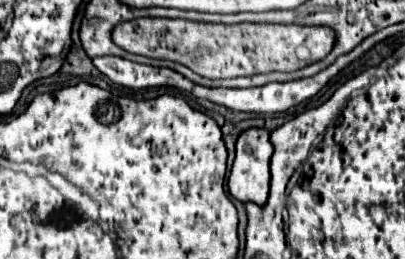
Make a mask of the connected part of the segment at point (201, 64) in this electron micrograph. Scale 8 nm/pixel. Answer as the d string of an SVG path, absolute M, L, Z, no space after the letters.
M138 18L116 24L112 30L112 42L130 54L184 64L204 78L236 78L268 72L294 72L308 64L314 64L332 52L336 44L336 32L326 26L284 26L284 24L216 26L188 20Z

